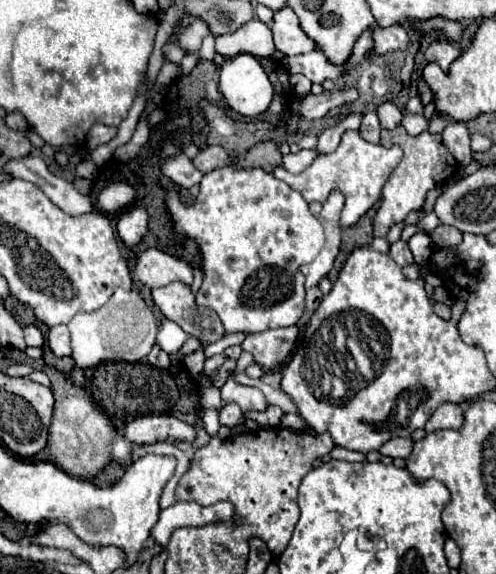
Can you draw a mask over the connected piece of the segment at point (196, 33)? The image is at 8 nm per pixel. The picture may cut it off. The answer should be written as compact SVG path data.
M198 17L190 27L186 27L182 33L180 33L180 47L184 49L184 51L188 51L188 53L192 53L192 51L196 51L198 47L200 47L200 43L202 43L202 39L208 35L208 23L202 19L202 17Z

